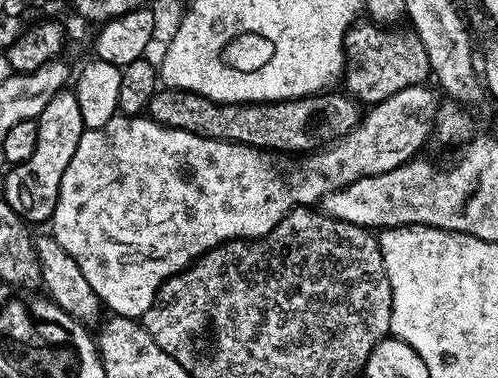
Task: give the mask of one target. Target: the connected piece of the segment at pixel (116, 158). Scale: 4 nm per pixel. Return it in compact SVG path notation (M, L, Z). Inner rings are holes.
M428 84L403 87L403 91L376 102L370 108L373 110L370 113L368 110L364 114L361 124L356 125L347 136L333 142L331 147L308 154L306 161L309 162L306 163L305 170L301 173L301 178L294 183L293 193L289 190L288 183L277 174L277 169L273 166L272 161L274 158L268 152L253 149L249 145L236 145L233 141L216 141L210 137L200 137L182 129L168 129L166 125L151 121L145 115L118 115L112 117L110 121L103 123L103 127L86 129L85 134L79 139L79 147L75 147L75 155L71 158L71 163L67 163L67 171L63 171L63 183L59 187L59 199L51 218L51 226L53 225L51 235L61 244L63 251L67 251L67 255L71 255L71 259L75 259L75 263L79 263L79 271L83 271L87 283L91 283L95 295L110 314L134 319L144 318L145 312L153 306L153 300L157 298L161 284L168 277L173 277L180 273L182 269L187 268L188 265L193 264L198 257L203 256L207 251L211 251L216 245L223 245L227 241L238 239L266 237L289 214L290 209L294 208L295 202L301 207L312 206L314 203L320 202L325 194L331 193L335 189L341 189L344 185L350 185L355 179L366 177L367 175L379 175L383 171L391 171L395 167L406 165L408 161L414 160L420 154L417 152L424 147L425 140L431 137L435 129L439 100L437 101L436 95L429 88Z

